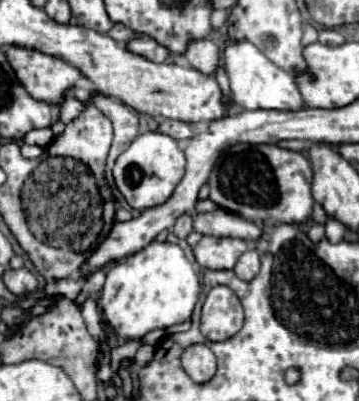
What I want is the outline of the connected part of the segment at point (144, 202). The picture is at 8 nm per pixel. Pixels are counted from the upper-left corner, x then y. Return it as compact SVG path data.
M146 131L138 135L130 143L130 147L116 159L114 179L116 187L134 209L146 209L162 205L184 177L184 171L186 171L186 159L178 141L158 131Z

